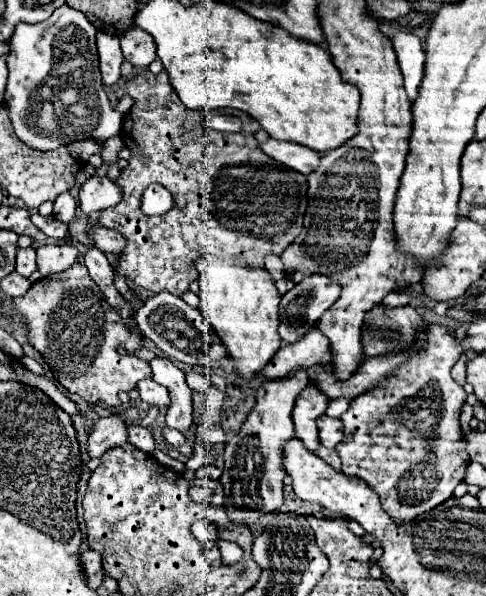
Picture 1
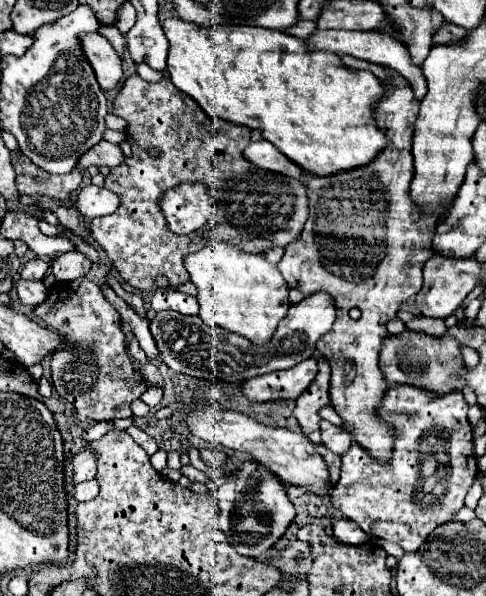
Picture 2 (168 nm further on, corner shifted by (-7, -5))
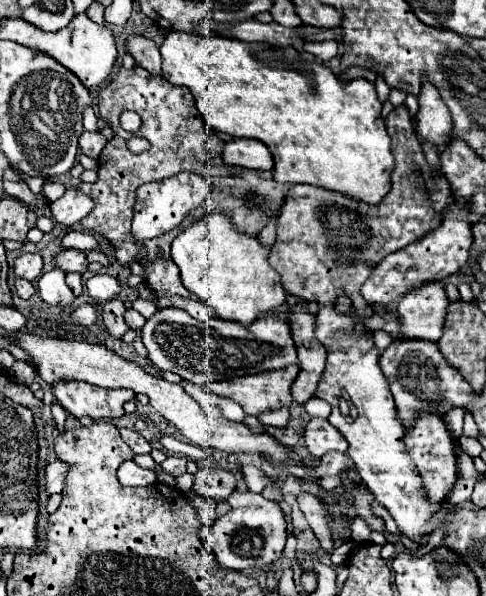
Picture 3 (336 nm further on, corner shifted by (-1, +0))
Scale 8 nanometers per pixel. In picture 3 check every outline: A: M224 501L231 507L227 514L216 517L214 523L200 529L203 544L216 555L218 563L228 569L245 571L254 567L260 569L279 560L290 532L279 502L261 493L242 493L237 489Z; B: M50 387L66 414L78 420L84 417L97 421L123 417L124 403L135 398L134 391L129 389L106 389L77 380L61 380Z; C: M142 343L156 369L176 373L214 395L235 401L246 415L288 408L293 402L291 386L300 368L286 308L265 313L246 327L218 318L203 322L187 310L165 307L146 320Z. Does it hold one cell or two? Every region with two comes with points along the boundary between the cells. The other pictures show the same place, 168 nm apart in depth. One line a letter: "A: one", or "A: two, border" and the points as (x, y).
A: one
B: one
C: two, border (297, 364), (292, 363), (283, 368), (263, 370), (226, 380), (217, 380), (205, 387)

